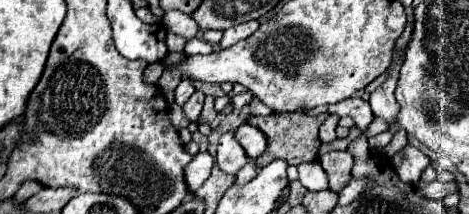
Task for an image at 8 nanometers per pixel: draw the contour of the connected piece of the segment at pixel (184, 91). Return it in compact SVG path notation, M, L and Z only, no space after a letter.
M182 79L180 85L178 85L176 91L174 91L174 95L176 95L176 103L182 107L182 105L186 103L186 99L188 99L192 93L194 93L194 85L192 85L192 81Z

